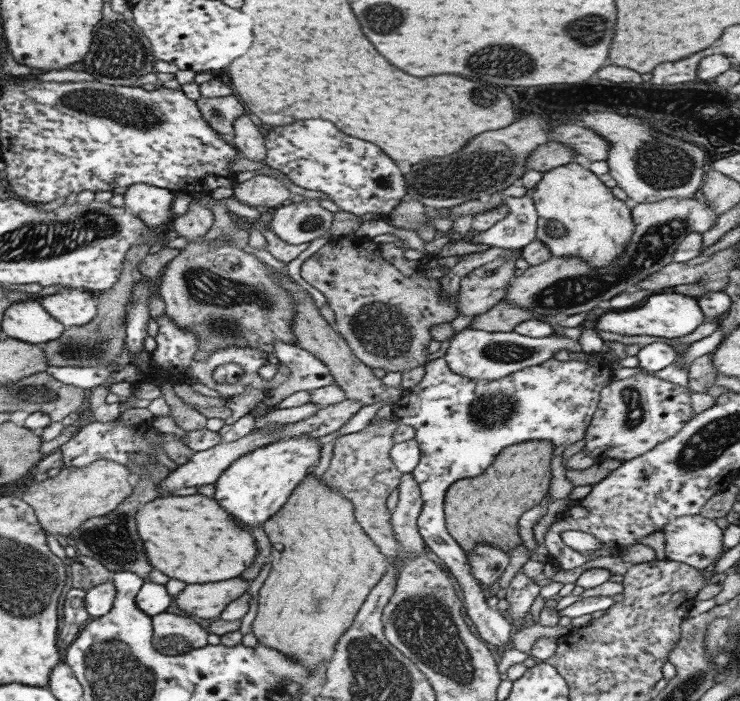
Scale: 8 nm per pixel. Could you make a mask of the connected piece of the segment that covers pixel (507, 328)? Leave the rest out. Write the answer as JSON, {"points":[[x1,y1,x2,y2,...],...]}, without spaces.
{"points":[[505,300,494,304,489,310,476,315,471,321,470,328,483,330,483,332,511,332,517,323,531,318,547,320,543,316,537,316,529,310,519,310,517,306,509,306]]}

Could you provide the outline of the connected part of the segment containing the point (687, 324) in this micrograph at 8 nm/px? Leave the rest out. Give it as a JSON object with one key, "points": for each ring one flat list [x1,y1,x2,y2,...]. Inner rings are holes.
{"points":[[654,292,641,304,625,311,607,310,594,321,593,328,621,335,661,336,679,338,691,334,699,324,708,320,697,305,697,298,680,293]]}

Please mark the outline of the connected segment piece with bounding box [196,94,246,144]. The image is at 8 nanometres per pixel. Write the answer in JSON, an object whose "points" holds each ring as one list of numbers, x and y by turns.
{"points":[[233,94,219,96,219,98,200,96,196,101,196,106,207,125,212,130,215,130,223,141,231,144,231,139,233,139,233,120,242,116,246,111,242,104,235,100]]}

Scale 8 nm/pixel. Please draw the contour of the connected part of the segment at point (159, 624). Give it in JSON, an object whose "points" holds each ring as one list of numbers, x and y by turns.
{"points":[[163,612,151,617,152,646,162,655,185,655,208,646,208,632,189,617]]}

